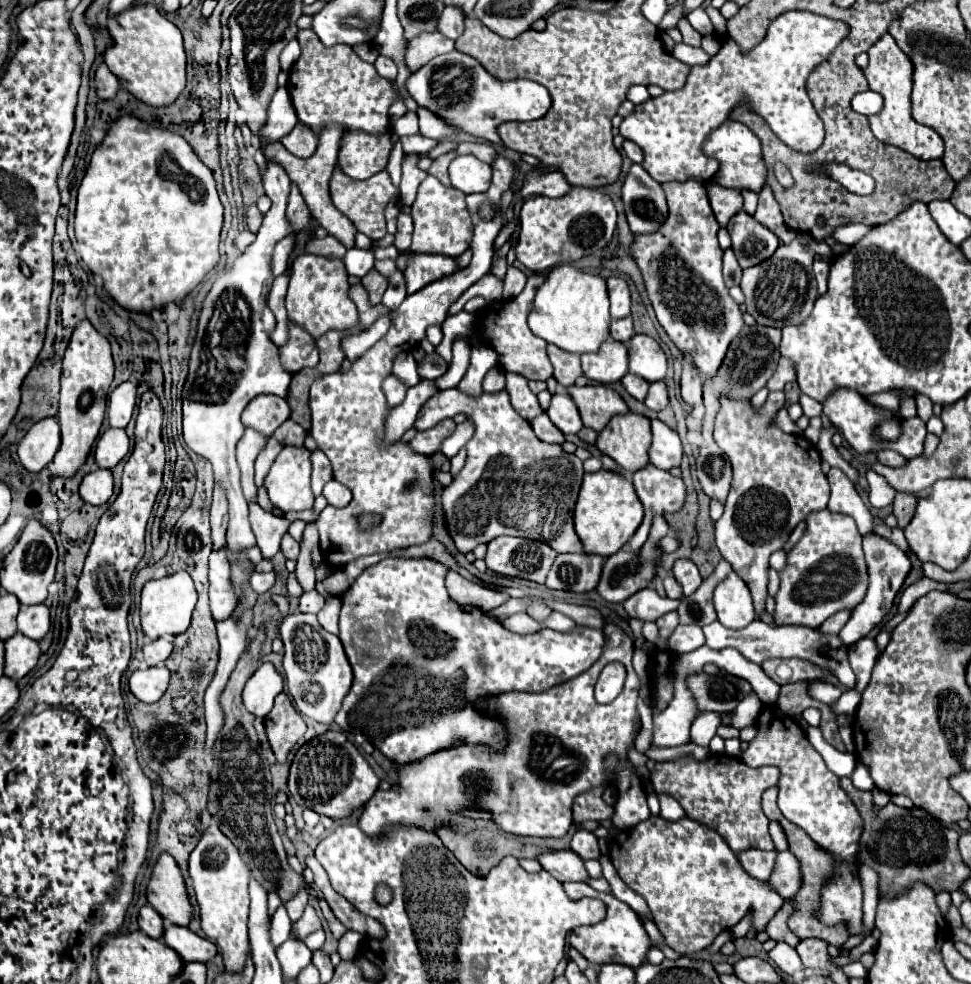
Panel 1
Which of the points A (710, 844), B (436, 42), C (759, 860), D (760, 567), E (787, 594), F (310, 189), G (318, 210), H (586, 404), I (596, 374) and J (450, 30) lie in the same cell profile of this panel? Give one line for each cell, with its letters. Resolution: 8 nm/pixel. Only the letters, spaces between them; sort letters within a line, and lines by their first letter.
A
B
C
D
E
F G
H
I
J

